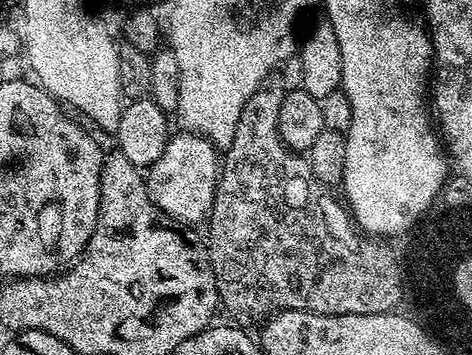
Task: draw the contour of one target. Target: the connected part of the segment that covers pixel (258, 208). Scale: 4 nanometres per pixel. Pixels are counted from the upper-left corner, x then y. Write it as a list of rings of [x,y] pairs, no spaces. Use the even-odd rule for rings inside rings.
[[[273,74],[250,94],[250,102],[242,106],[242,114],[238,118],[238,126],[234,130],[234,142],[223,153],[220,175],[215,181],[216,193],[210,199],[210,211],[206,221],[208,228],[208,262],[212,266],[212,277],[216,280],[216,289],[220,295],[220,304],[232,316],[260,316],[267,318],[277,312],[286,310],[302,310],[318,314],[382,314],[395,307],[399,301],[396,292],[400,292],[400,284],[396,284],[396,272],[392,272],[392,256],[388,256],[386,243],[376,238],[365,238],[358,231],[347,207],[335,195],[324,196],[329,185],[318,182],[314,178],[314,170],[310,170],[307,159],[287,148],[280,136],[280,111],[286,95],[283,82],[279,75]]]

